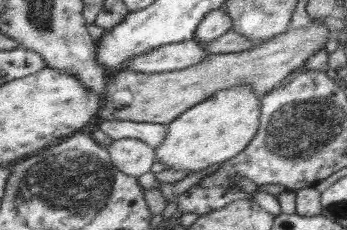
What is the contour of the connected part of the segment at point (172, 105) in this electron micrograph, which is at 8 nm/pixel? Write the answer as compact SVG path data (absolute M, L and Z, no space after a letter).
M313 19L306 28L288 29L268 40L256 42L252 49L237 53L206 55L202 62L185 69L154 74L121 70L108 82L106 94L100 102L98 116L103 121L112 118L167 125L191 106L208 100L220 90L245 85L254 95L262 98L288 74L304 65L310 56L322 50L328 38L330 30L326 24Z

